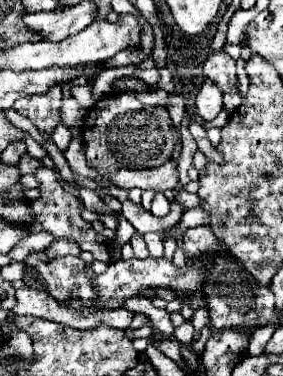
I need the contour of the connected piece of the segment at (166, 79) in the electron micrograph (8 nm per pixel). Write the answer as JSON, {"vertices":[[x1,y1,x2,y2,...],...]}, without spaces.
{"vertices":[[160,68,160,70,158,70,158,74,160,74,160,80,158,80,156,88,162,88,162,90,166,90,166,92,174,92,172,74,170,74,166,68]]}

